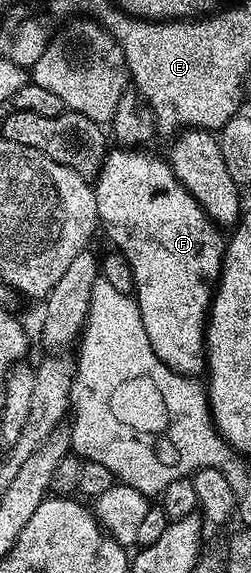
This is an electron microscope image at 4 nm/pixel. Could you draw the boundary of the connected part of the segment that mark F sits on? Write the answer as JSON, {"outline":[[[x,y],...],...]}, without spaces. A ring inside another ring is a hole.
{"outline":[[[114,148],[109,151],[102,165],[102,171],[98,173],[98,177],[93,179],[92,185],[94,195],[96,196],[96,212],[98,213],[98,221],[101,229],[106,229],[106,234],[110,237],[110,242],[117,253],[122,254],[128,260],[128,264],[132,268],[132,276],[134,277],[134,294],[138,299],[138,307],[140,308],[140,316],[144,320],[144,332],[148,332],[148,340],[152,344],[152,352],[156,352],[156,356],[160,356],[160,360],[168,367],[172,368],[178,374],[187,376],[198,376],[205,371],[206,368],[206,319],[210,317],[210,304],[214,300],[214,292],[218,285],[218,277],[222,274],[222,258],[226,255],[227,239],[224,237],[223,231],[218,223],[213,222],[204,212],[204,208],[200,208],[200,204],[196,204],[196,200],[184,188],[184,184],[180,184],[180,180],[176,180],[173,170],[170,169],[169,161],[157,158],[154,154],[145,154],[142,148]]]}

